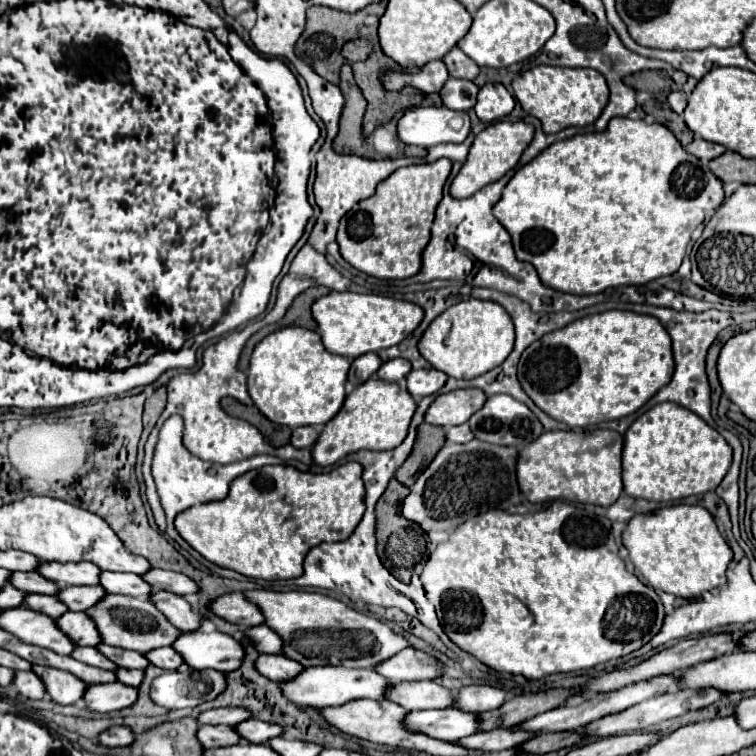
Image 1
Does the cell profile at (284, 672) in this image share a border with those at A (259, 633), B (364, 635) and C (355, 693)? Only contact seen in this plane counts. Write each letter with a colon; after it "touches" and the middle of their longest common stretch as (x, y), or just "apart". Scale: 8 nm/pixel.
A: touches (271, 654)
B: touches (294, 659)
C: touches (294, 676)

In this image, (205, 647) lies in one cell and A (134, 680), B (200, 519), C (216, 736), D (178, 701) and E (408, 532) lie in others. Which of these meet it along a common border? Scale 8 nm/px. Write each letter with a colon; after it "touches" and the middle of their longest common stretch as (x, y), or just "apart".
A: apart
B: apart
C: apart
D: touches (207, 668)
E: apart

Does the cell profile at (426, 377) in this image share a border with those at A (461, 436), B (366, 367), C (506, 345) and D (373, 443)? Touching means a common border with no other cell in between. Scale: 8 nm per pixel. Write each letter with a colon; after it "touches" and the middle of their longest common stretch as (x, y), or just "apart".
A: apart
B: apart
C: touches (439, 370)
D: touches (409, 392)

